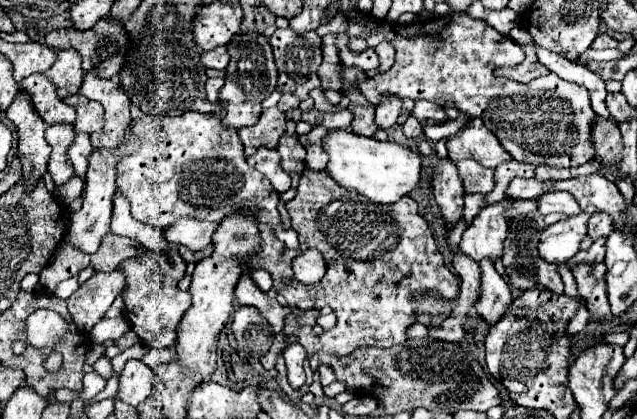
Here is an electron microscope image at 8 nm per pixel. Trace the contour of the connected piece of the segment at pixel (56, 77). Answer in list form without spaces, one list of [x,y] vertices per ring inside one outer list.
[[[60,49],[54,65],[46,71],[46,77],[58,87],[60,97],[68,97],[80,91],[84,71],[80,67],[80,53],[76,49]]]

